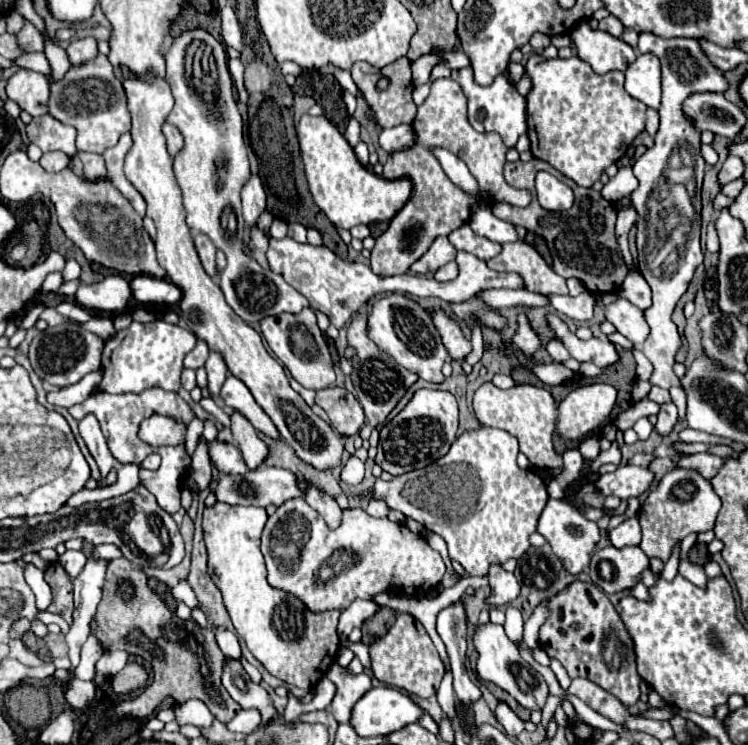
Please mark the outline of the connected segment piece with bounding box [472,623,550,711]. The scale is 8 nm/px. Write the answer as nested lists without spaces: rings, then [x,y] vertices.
[[[480,625],[472,637],[476,651],[480,653],[478,657],[478,677],[480,681],[492,681],[496,685],[500,685],[504,691],[508,691],[522,707],[526,709],[536,709],[542,711],[548,699],[548,683],[544,681],[544,677],[540,673],[536,673],[530,663],[526,663],[518,651],[518,647],[506,637],[506,631],[502,625]]]

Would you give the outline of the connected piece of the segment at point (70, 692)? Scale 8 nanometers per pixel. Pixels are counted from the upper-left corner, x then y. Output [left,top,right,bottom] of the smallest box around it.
[66,679,96,709]

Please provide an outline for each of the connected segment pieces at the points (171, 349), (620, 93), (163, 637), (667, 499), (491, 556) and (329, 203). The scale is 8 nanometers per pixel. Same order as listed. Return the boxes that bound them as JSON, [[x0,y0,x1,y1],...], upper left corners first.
[[100,319,196,393],[524,53,646,187],[96,557,240,723],[638,469,720,563],[372,427,548,563],[296,115,412,229]]

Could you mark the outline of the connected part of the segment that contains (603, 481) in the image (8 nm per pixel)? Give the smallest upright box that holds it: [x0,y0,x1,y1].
[594,465,652,499]

